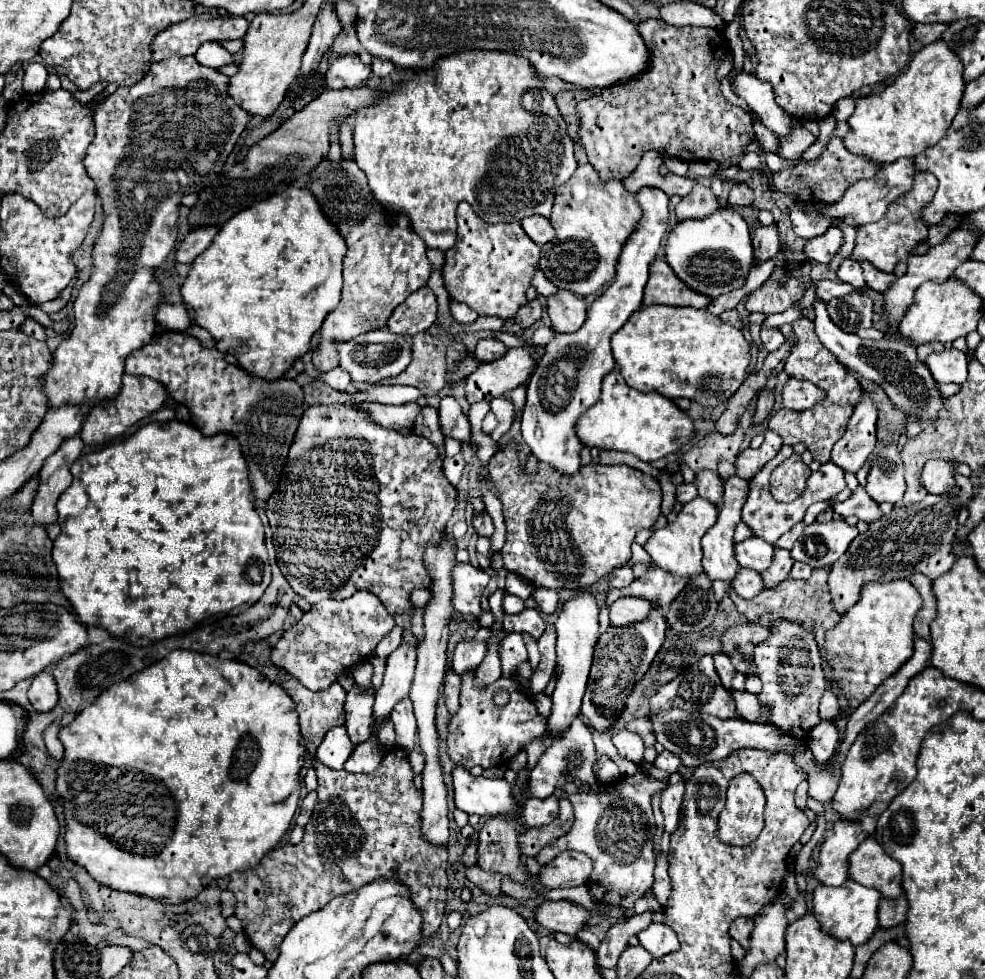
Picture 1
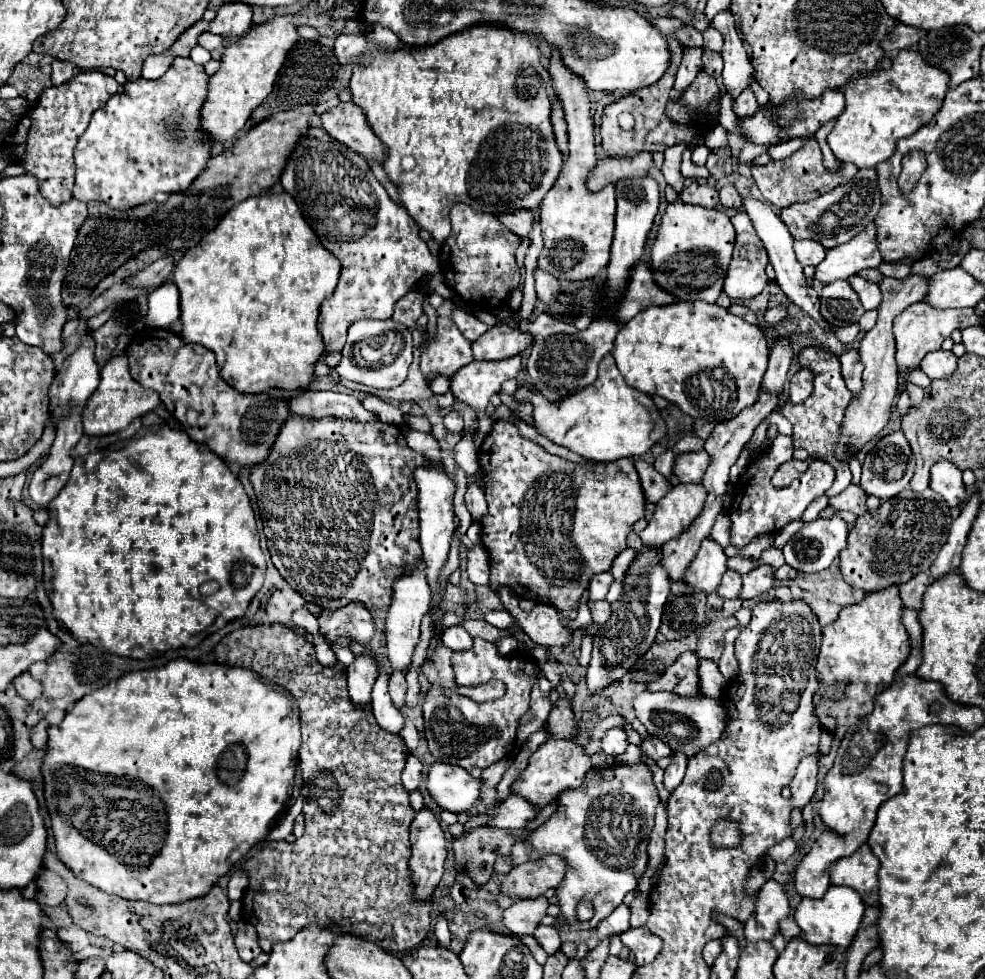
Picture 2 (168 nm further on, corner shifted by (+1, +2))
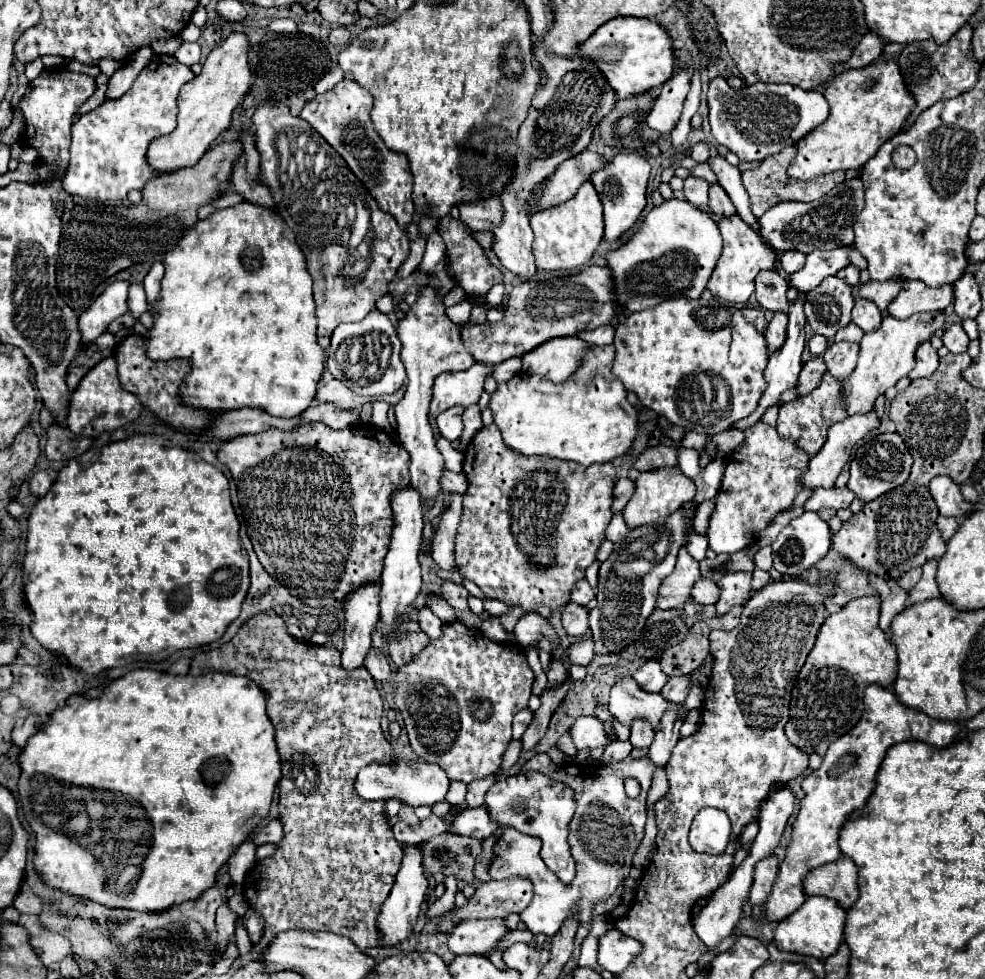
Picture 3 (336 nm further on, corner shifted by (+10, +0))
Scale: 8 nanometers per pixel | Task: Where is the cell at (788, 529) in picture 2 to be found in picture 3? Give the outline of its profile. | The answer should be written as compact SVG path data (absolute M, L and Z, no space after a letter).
M765 546L765 548L761 548L761 550L757 552L757 556L755 556L755 564L757 564L757 568L761 568L761 570L771 570L771 568L773 568L771 546Z

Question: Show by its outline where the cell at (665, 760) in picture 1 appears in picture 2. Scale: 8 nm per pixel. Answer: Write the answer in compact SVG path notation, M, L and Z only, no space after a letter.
M646 736L646 738L642 740L642 752L648 754L652 760L658 760L658 758L668 756L672 750L670 750L670 746L666 746L662 740L656 740L654 736Z

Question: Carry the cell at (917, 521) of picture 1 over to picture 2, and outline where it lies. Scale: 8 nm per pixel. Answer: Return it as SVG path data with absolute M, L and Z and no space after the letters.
M926 488L922 494L914 492L914 490L906 490L898 496L882 502L878 510L866 512L856 520L854 528L848 534L848 546L840 552L842 576L846 578L846 582L852 588L864 588L868 592L876 592L876 590L888 588L892 584L908 582L914 574L930 570L930 562L934 562L934 558L938 556L938 550L948 540L950 524L952 524L950 508L946 506L946 502L940 494L936 494L930 488Z

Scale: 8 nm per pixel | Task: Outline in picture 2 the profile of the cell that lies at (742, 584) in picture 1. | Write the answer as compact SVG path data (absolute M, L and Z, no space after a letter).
M726 570L724 576L722 576L722 582L720 582L718 590L716 590L716 594L720 598L738 598L740 588L742 588L740 574L734 574L732 570Z

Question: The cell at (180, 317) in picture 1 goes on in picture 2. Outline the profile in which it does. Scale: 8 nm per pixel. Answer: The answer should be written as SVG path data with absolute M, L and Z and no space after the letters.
M166 282L154 288L148 294L148 318L146 326L152 328L168 328L180 316L180 298L178 288L172 282Z

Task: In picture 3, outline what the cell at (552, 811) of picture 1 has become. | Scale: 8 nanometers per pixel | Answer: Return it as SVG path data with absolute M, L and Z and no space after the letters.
M477 806L477 808L461 810L451 826L451 832L485 840L495 832L497 826L499 824L489 816L489 810L483 806Z

